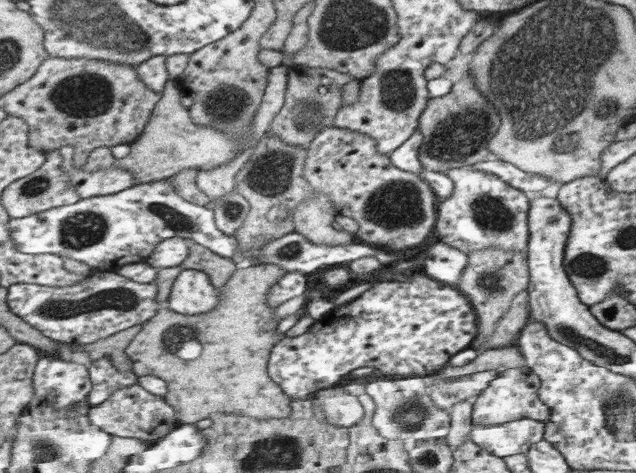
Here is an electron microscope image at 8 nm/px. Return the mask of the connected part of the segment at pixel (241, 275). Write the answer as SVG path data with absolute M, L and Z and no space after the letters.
M187 241L189 245L189 257L179 265L181 271L203 271L209 275L209 281L213 287L221 291L221 307L217 311L209 311L209 315L177 315L175 311L169 311L167 307L161 307L155 319L149 319L149 323L143 325L143 329L137 333L135 341L127 349L129 357L133 359L133 373L137 377L153 375L163 381L175 379L189 379L195 387L191 391L191 397L195 397L195 405L187 407L189 393L175 393L167 395L167 405L173 407L177 415L179 425L193 425L199 419L209 419L211 415L237 415L237 417L249 417L249 419L259 419L259 421L269 421L269 419L287 419L291 415L291 399L279 389L277 383L273 383L267 375L267 363L271 349L277 345L277 315L275 309L277 305L269 305L267 297L271 287L287 275L287 269L275 265L275 263L261 263L261 265L237 265L233 259L223 259L209 251L207 247L197 245L195 241Z

